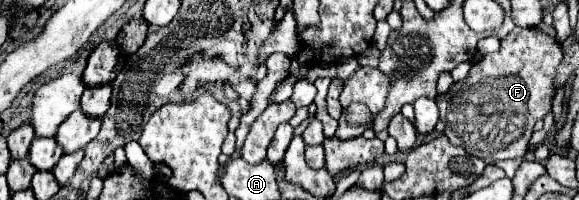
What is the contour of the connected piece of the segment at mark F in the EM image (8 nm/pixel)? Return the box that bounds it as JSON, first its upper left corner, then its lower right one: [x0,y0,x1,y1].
[435,28,563,162]

